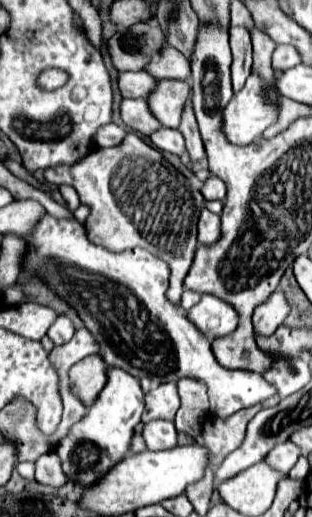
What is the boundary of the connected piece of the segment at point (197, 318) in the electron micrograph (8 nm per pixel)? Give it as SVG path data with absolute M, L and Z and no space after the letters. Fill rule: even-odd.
M203 294L199 304L195 304L187 318L199 328L201 334L207 338L217 338L233 332L237 328L239 316L227 302L221 302L219 298L213 298L211 294Z

